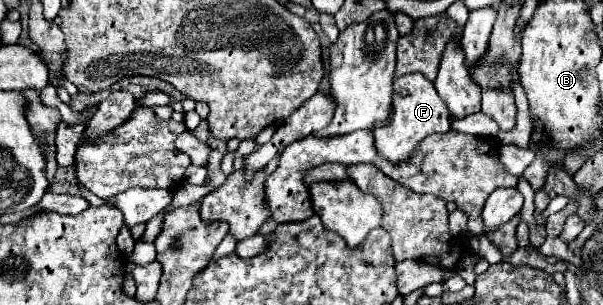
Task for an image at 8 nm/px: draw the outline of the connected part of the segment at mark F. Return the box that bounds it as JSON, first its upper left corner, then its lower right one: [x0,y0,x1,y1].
[374,74,450,162]

